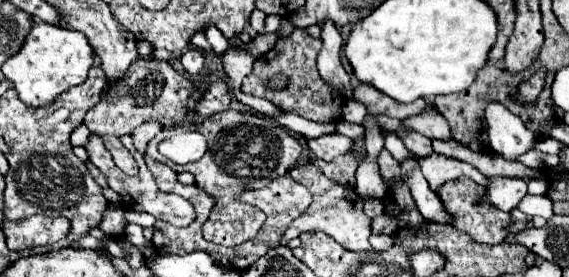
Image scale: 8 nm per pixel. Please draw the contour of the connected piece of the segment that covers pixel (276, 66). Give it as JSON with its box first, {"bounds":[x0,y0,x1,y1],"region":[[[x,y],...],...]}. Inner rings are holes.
{"bounds":[241,28,345,122],"region":[[[295,28],[287,38],[279,40],[273,50],[263,54],[249,76],[243,78],[241,92],[257,96],[257,98],[267,98],[275,106],[299,114],[307,120],[313,122],[335,122],[341,118],[341,106],[345,102],[343,94],[333,90],[329,84],[325,84],[317,72],[317,56],[321,50],[321,42],[311,38],[305,28]],[[275,74],[285,74],[287,84],[283,88],[269,88],[267,80],[271,80]]]}

